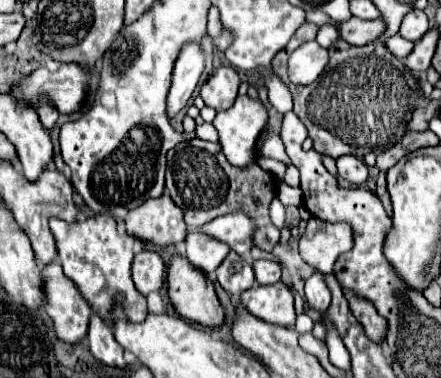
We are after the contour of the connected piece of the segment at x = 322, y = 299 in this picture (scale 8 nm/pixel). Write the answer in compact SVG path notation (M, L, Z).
M316 271L308 281L306 281L306 301L310 307L318 309L318 311L326 311L326 307L330 305L332 301L332 295L328 291L328 285L326 285L326 275Z

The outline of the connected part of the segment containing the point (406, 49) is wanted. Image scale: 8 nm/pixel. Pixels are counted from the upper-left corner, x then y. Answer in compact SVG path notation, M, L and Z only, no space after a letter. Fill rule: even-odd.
M396 33L394 37L386 39L386 47L392 51L392 55L394 55L394 57L398 57L398 59L406 59L406 55L412 51L414 43L412 43L412 41L402 39L402 37Z

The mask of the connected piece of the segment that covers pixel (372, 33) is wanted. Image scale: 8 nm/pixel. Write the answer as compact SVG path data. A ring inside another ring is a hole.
M350 17L344 23L340 23L338 33L350 45L364 45L378 39L384 33L384 21L382 19L362 21L358 17Z

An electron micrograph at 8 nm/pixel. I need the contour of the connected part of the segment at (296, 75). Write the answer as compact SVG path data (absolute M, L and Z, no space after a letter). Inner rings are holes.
M304 43L288 59L288 77L296 85L310 85L328 63L328 51L318 43Z

